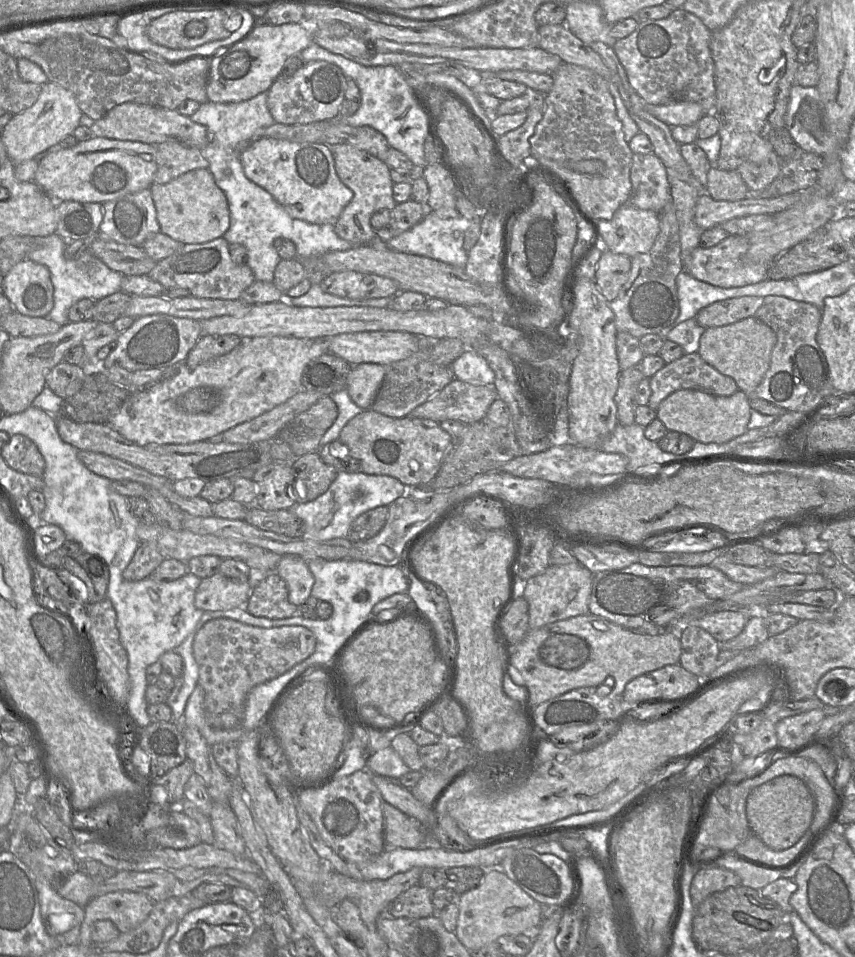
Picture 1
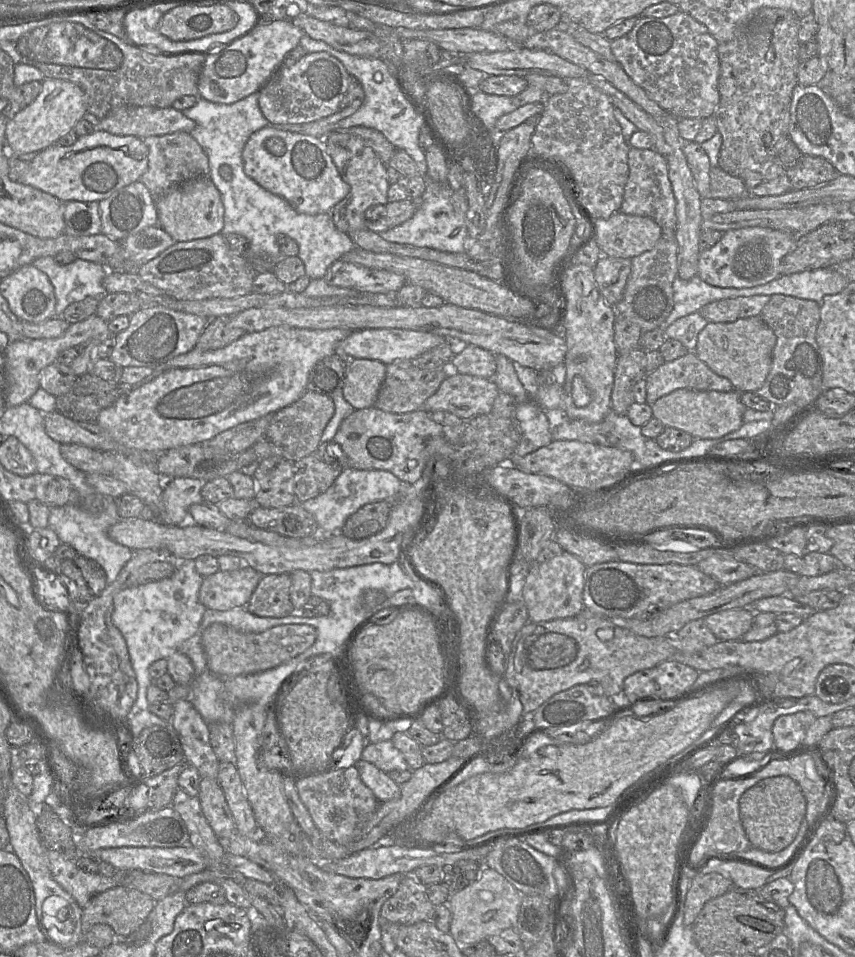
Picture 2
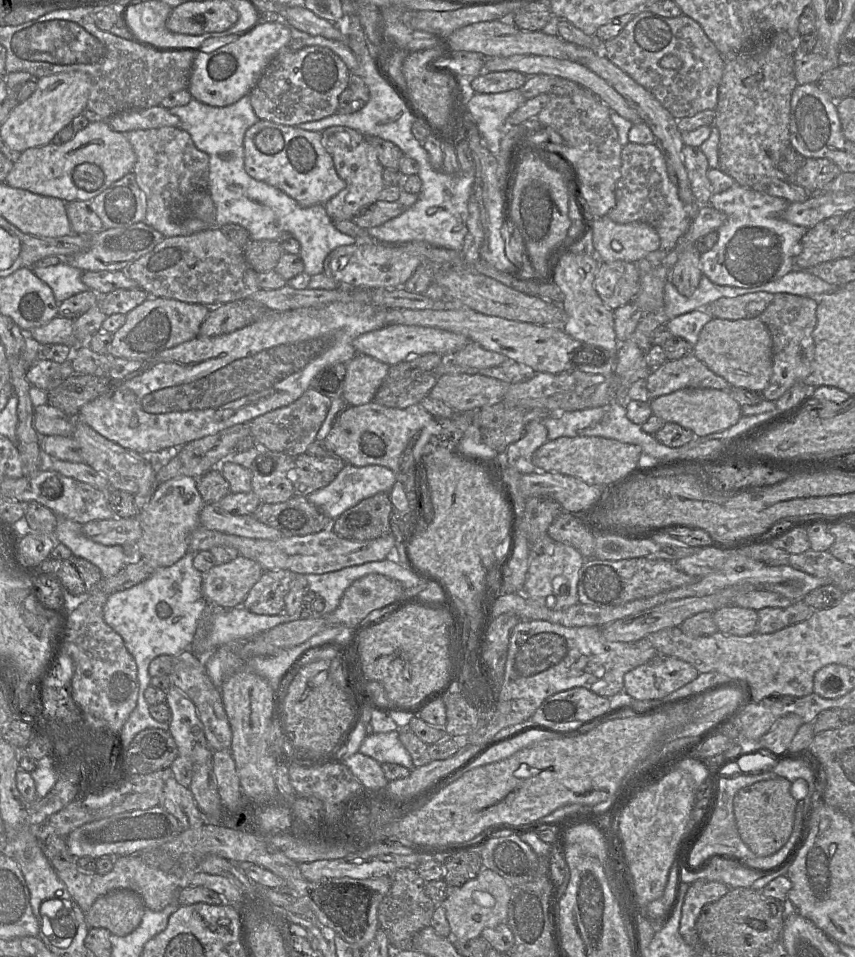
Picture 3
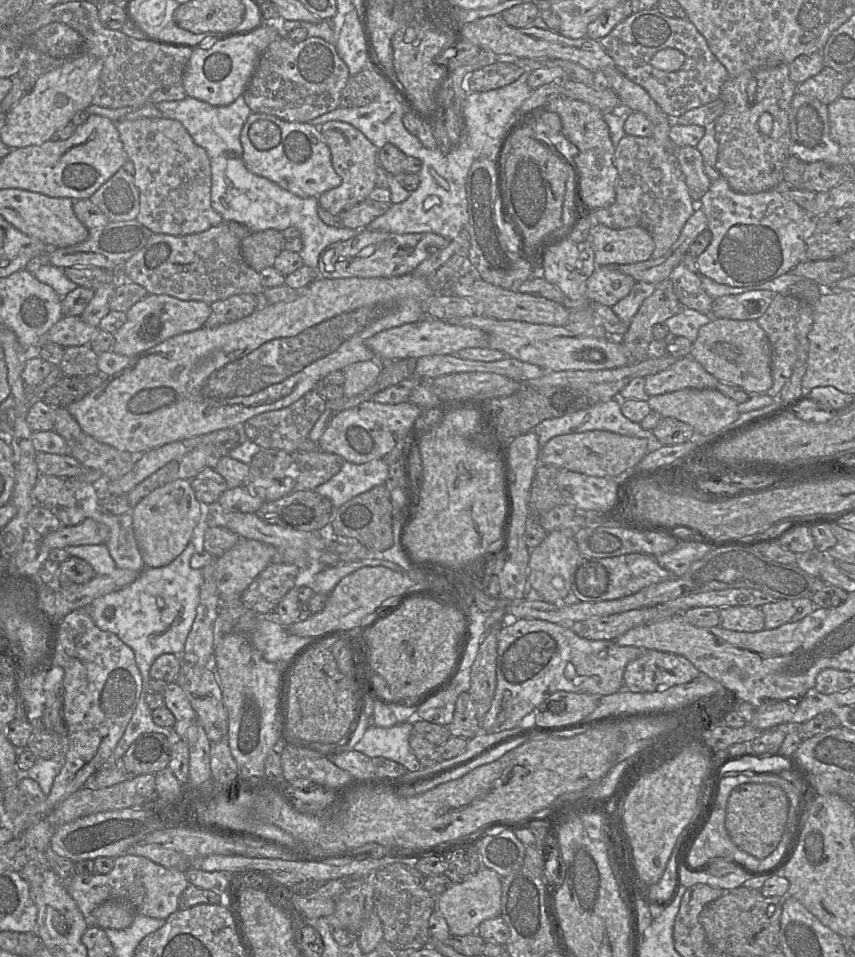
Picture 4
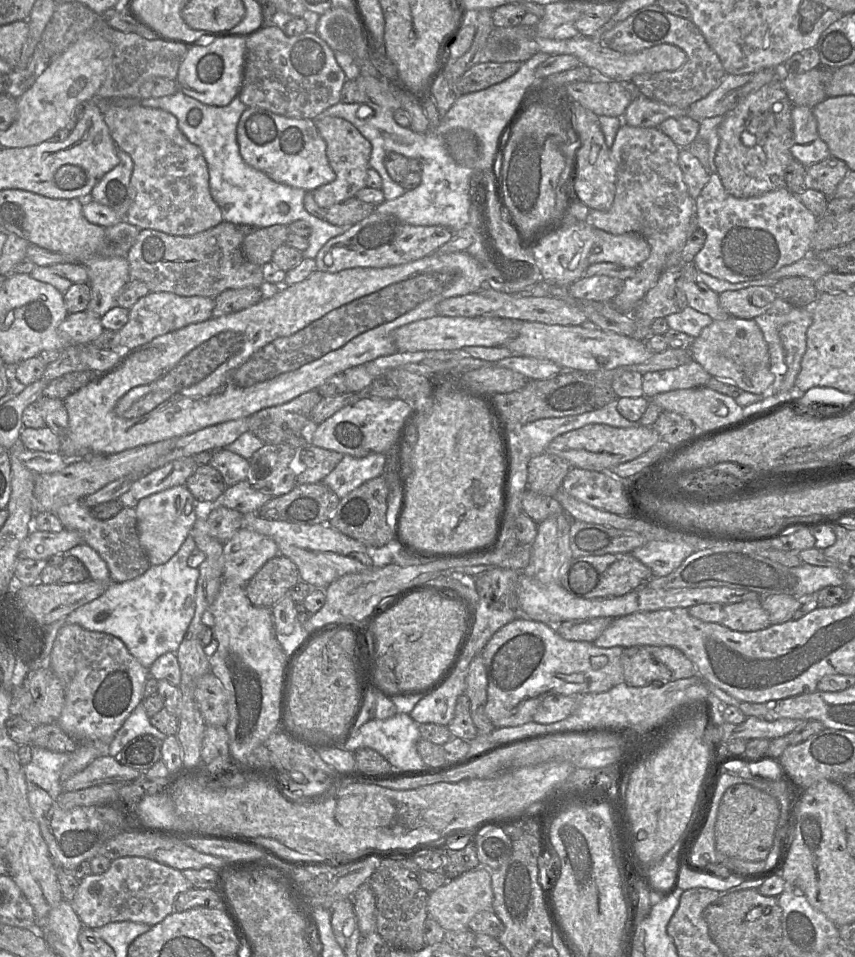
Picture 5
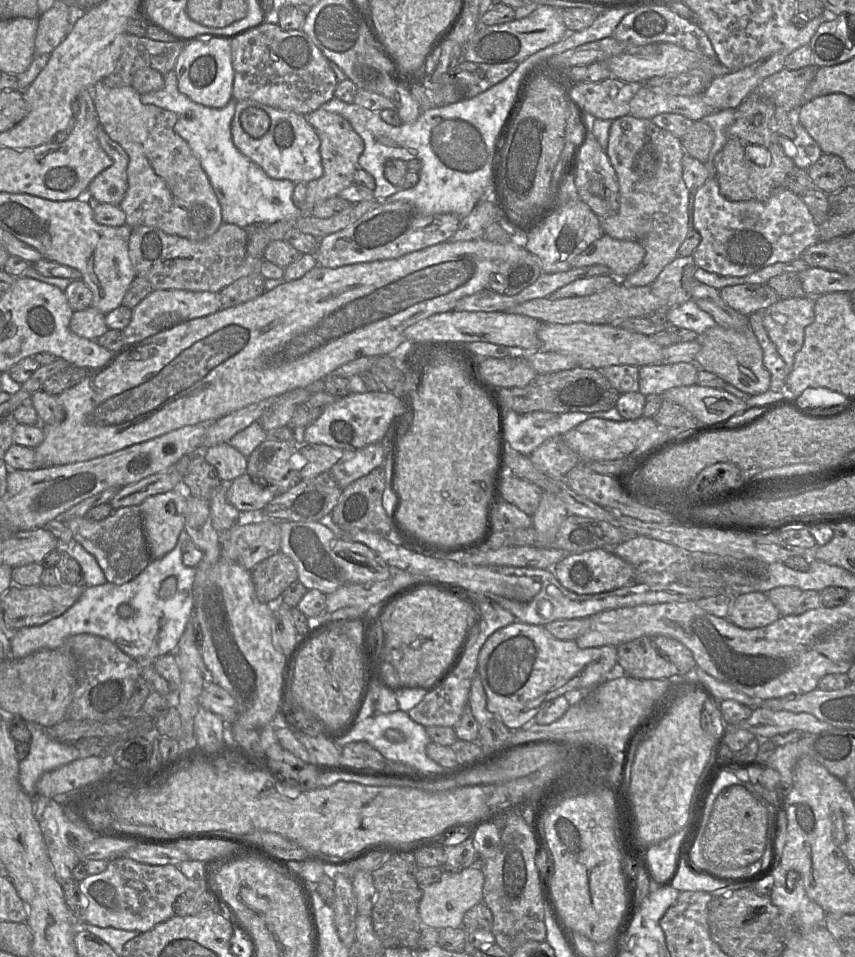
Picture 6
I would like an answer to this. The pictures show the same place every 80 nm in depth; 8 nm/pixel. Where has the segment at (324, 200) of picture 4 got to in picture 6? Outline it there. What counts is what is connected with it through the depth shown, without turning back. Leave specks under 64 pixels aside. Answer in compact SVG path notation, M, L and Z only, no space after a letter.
M318 109L306 115L306 120L320 139L323 175L306 183L305 201L298 206L302 217L310 216L317 203L339 196L343 189L354 183L354 174L359 168L358 160L365 147L363 139L355 132L350 122L339 114Z

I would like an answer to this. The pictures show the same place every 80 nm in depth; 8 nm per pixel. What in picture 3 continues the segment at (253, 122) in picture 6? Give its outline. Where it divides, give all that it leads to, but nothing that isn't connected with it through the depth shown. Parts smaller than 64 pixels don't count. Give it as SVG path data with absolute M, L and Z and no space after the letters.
M259 120L245 133L244 169L255 180L283 191L302 207L310 207L317 204L324 205L345 188L345 182L338 176L332 157L322 143L321 133L265 120Z

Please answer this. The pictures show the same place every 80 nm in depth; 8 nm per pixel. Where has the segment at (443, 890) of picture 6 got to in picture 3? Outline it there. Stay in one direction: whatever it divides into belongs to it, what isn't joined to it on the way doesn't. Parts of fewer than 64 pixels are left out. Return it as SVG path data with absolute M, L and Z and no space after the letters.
M482 868L479 874L459 887L451 887L446 899L437 905L445 909L453 940L470 940L481 936L485 928L507 923L512 887L493 870Z

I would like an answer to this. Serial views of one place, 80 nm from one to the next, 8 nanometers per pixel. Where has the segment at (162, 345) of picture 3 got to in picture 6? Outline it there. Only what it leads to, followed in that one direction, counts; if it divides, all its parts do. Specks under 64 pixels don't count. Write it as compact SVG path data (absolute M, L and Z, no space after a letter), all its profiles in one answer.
M153 289L133 309L130 323L122 330L124 344L132 345L180 323L204 317L220 310L218 292L180 289Z

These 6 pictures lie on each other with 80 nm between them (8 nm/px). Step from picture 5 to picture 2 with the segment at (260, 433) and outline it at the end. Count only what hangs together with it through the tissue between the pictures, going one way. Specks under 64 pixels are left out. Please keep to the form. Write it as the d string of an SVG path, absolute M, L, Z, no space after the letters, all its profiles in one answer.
M305 391L294 403L270 415L264 438L278 448L278 455L294 463L299 459L315 454L325 427L335 412L333 399L313 391Z

